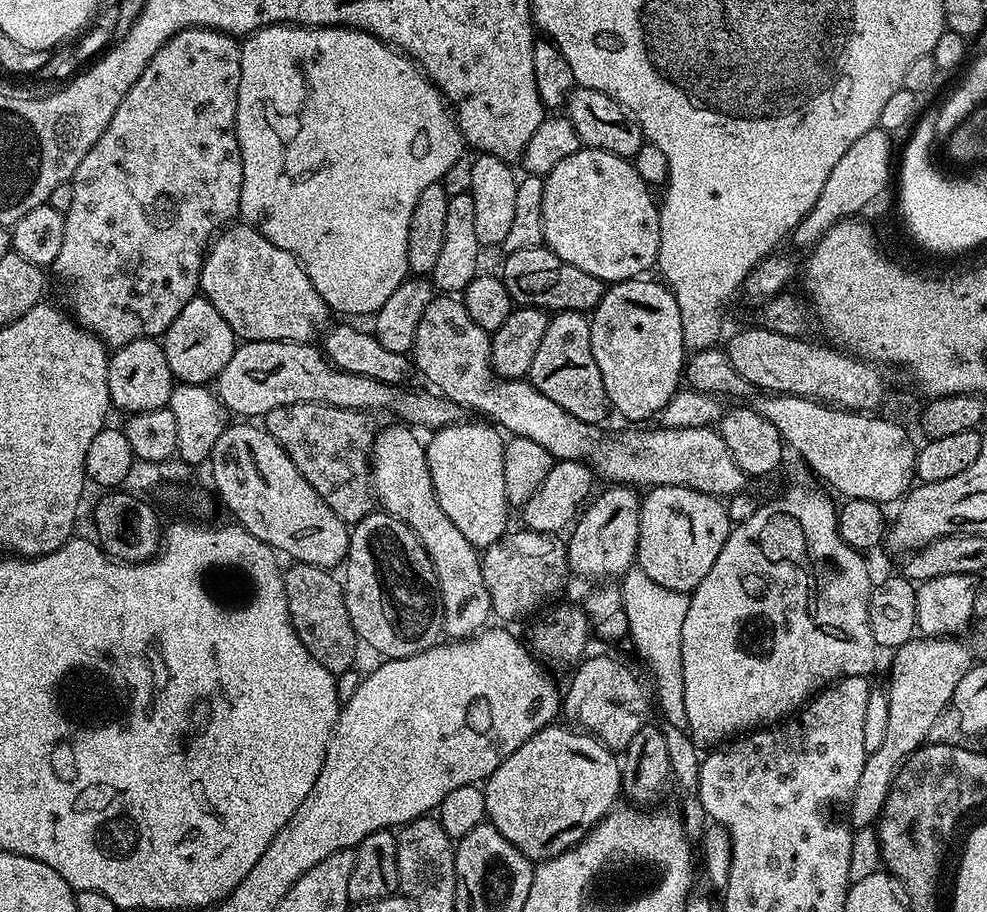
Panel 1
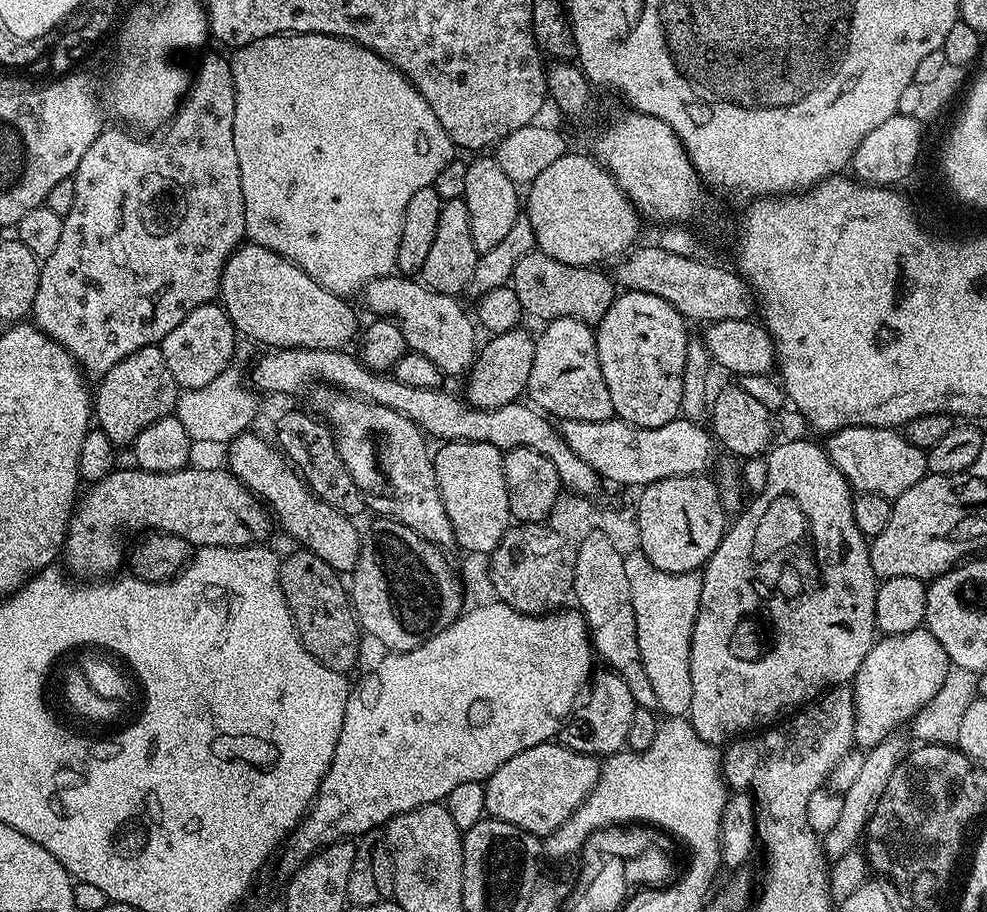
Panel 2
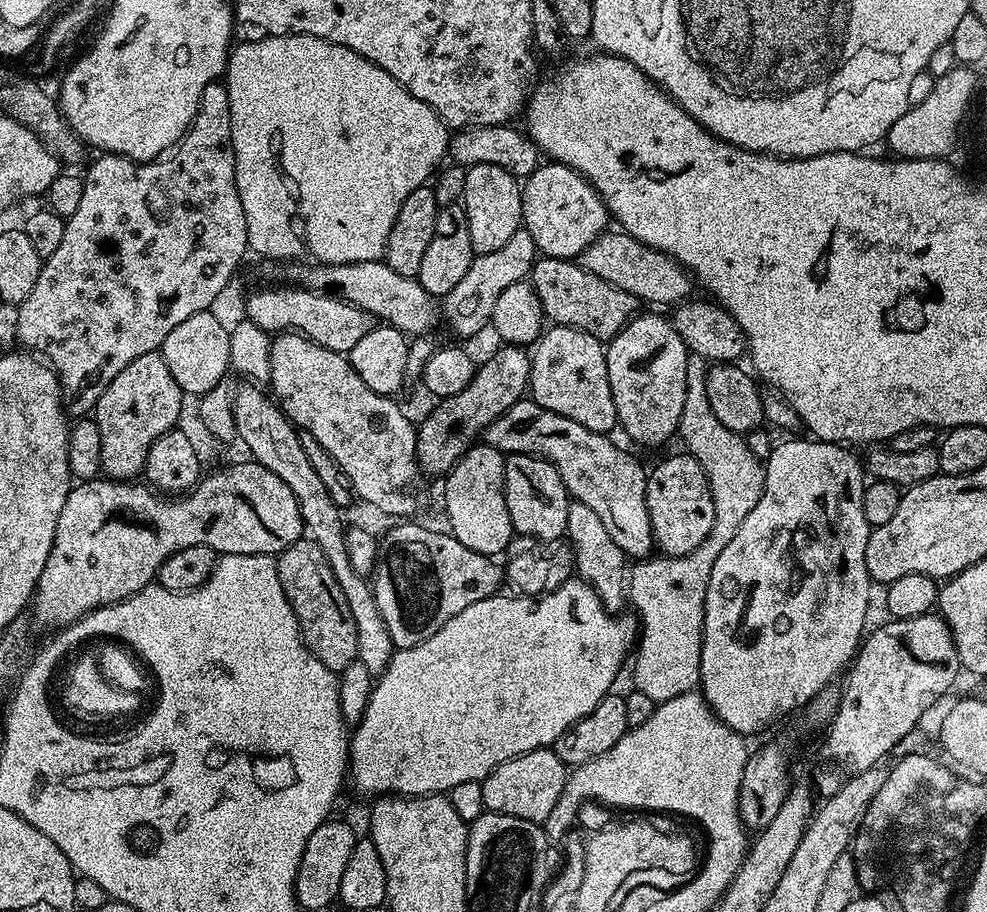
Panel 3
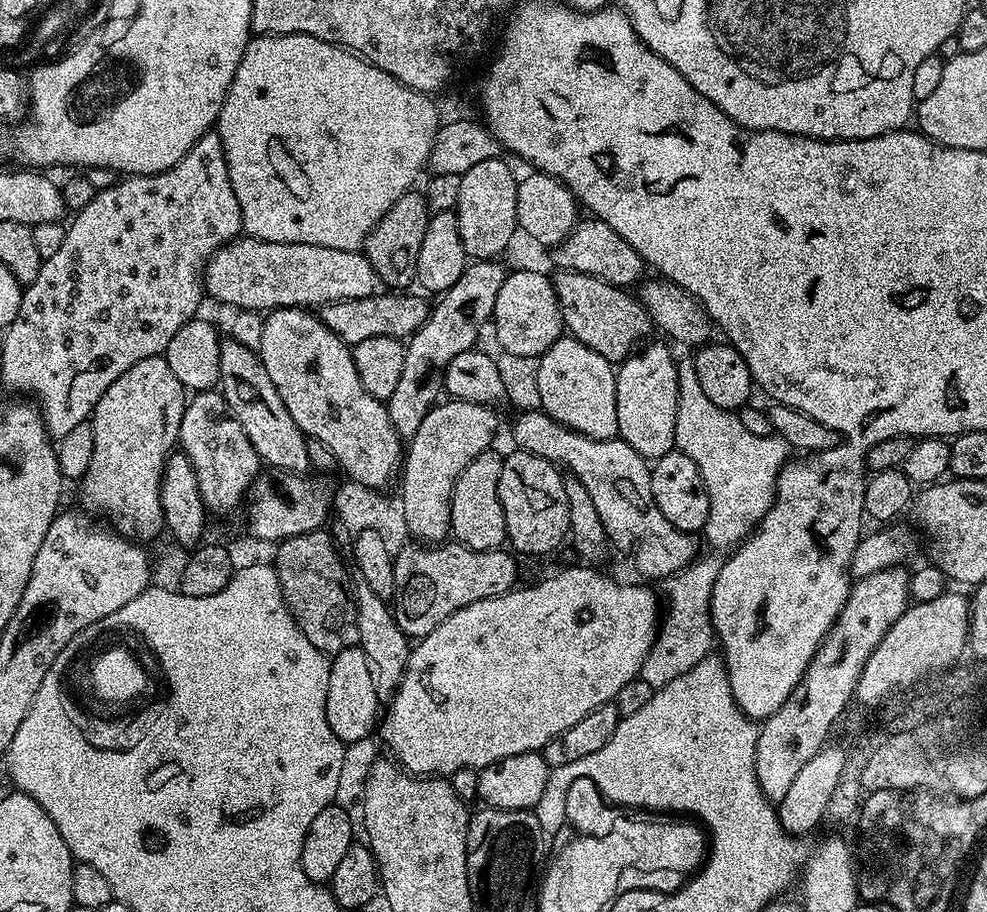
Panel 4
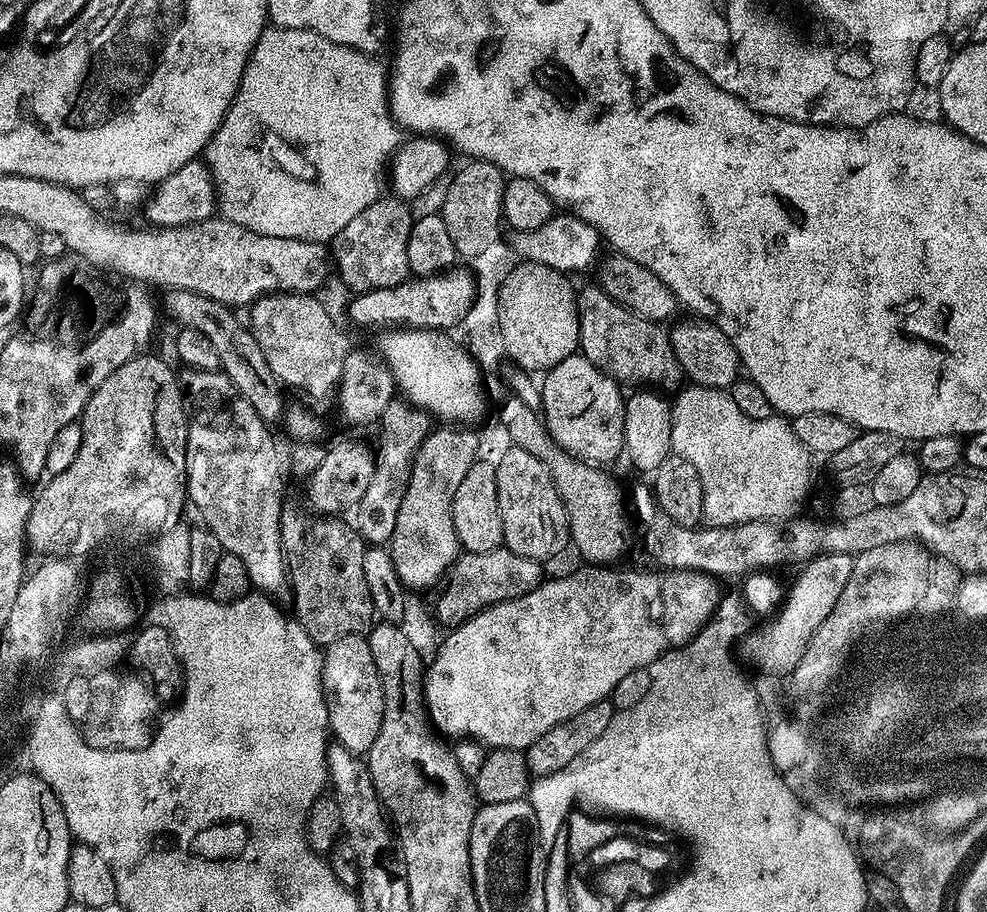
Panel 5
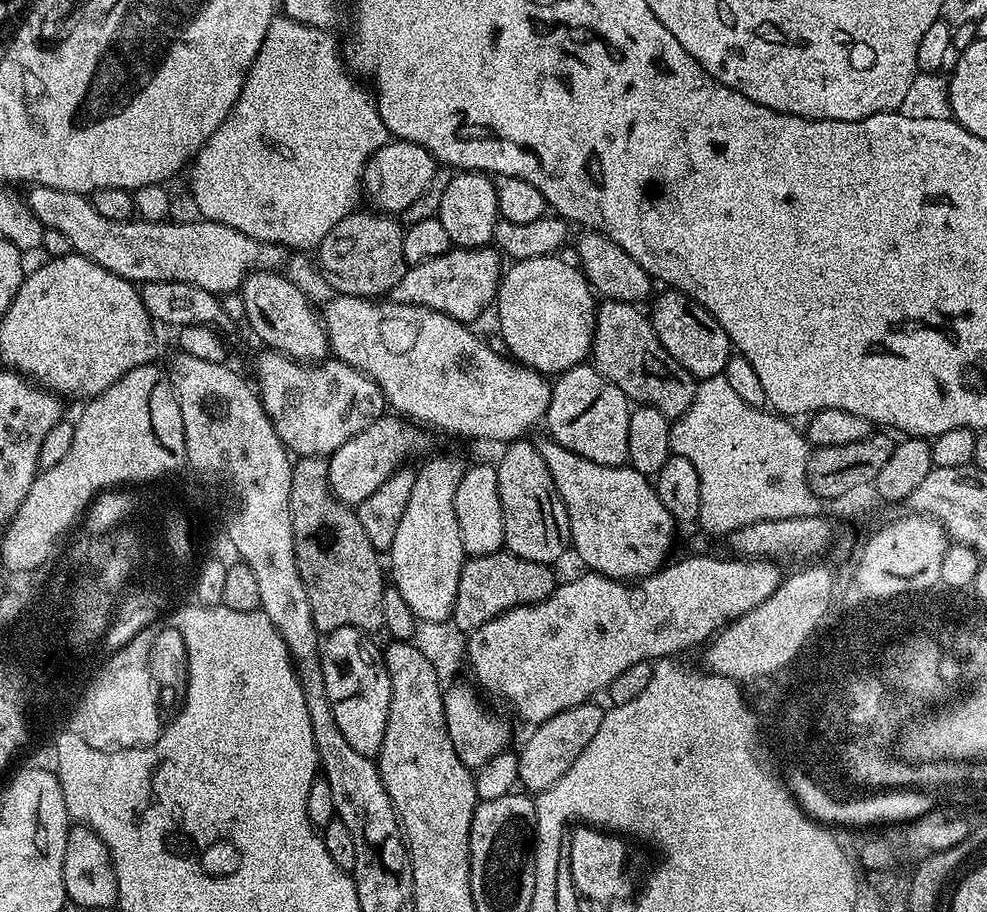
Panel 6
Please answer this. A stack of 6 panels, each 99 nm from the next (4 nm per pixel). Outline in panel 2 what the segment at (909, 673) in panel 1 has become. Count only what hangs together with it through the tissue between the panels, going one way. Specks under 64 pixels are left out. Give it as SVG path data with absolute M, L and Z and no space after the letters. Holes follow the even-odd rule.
M900 734L890 735L881 744L876 744L863 753L864 761L861 762L856 777L849 782L848 789L845 790L844 797L840 800L836 821L829 826L828 833L823 833L822 836L824 855L833 861L842 858L842 854L857 847L865 839L868 823L874 814L876 803L880 801L880 796L890 782L890 774L894 774L894 770L904 761L905 755L909 751L910 744L907 744L902 737L903 735Z

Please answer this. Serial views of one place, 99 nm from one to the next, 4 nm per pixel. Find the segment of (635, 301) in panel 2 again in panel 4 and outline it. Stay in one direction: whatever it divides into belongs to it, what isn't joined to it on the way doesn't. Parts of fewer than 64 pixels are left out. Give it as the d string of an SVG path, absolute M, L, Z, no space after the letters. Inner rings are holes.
M652 343L637 347L616 368L619 439L625 440L638 455L649 462L662 458L676 448L674 422L678 414L677 357L672 357L667 343Z

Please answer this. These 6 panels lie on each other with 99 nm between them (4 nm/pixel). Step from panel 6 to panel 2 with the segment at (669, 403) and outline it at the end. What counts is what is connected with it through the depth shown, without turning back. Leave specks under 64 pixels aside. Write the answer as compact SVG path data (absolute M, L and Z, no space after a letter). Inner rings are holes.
M534 250L514 266L514 274L510 287L518 294L518 302L525 313L537 316L540 322L557 320L558 318L574 318L589 326L599 324L606 310L616 301L617 285L613 277L608 276L596 266L583 268L570 266L566 262L558 262L558 258L550 258L544 252Z

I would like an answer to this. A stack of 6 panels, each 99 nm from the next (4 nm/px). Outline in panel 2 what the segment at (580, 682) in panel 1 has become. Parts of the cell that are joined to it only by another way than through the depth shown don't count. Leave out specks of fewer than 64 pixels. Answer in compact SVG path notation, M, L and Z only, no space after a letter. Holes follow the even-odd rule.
M613 670L603 671L597 671L591 677L586 688L586 695L583 697L583 700L585 699L584 705L582 705L582 700L579 707L575 709L574 715L562 728L562 743L566 747L597 758L614 756L627 745L630 722L634 719L634 710L637 708L634 698L630 696L630 689L623 681L621 674Z

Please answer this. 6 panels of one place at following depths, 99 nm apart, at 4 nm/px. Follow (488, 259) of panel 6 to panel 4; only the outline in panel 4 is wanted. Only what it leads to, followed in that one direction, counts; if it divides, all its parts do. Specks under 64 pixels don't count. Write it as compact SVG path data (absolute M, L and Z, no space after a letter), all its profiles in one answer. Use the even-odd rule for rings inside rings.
M377 294L362 298L361 300L339 300L333 304L323 305L318 315L324 324L338 336L343 344L353 346L366 338L382 338L392 336L407 338L428 320L430 311L429 301L424 301L423 295L408 296L412 294Z

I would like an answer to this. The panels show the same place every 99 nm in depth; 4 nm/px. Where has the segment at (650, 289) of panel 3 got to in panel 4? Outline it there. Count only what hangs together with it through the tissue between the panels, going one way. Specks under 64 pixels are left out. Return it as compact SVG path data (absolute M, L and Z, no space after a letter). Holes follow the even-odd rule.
M595 218L587 219L581 219L568 237L551 249L555 267L565 272L590 274L623 289L632 286L628 284L635 285L645 275L643 272L646 272L646 265L638 250L634 250L634 246L630 246L630 242L626 242L626 238L620 237L613 228L606 226L606 222Z

